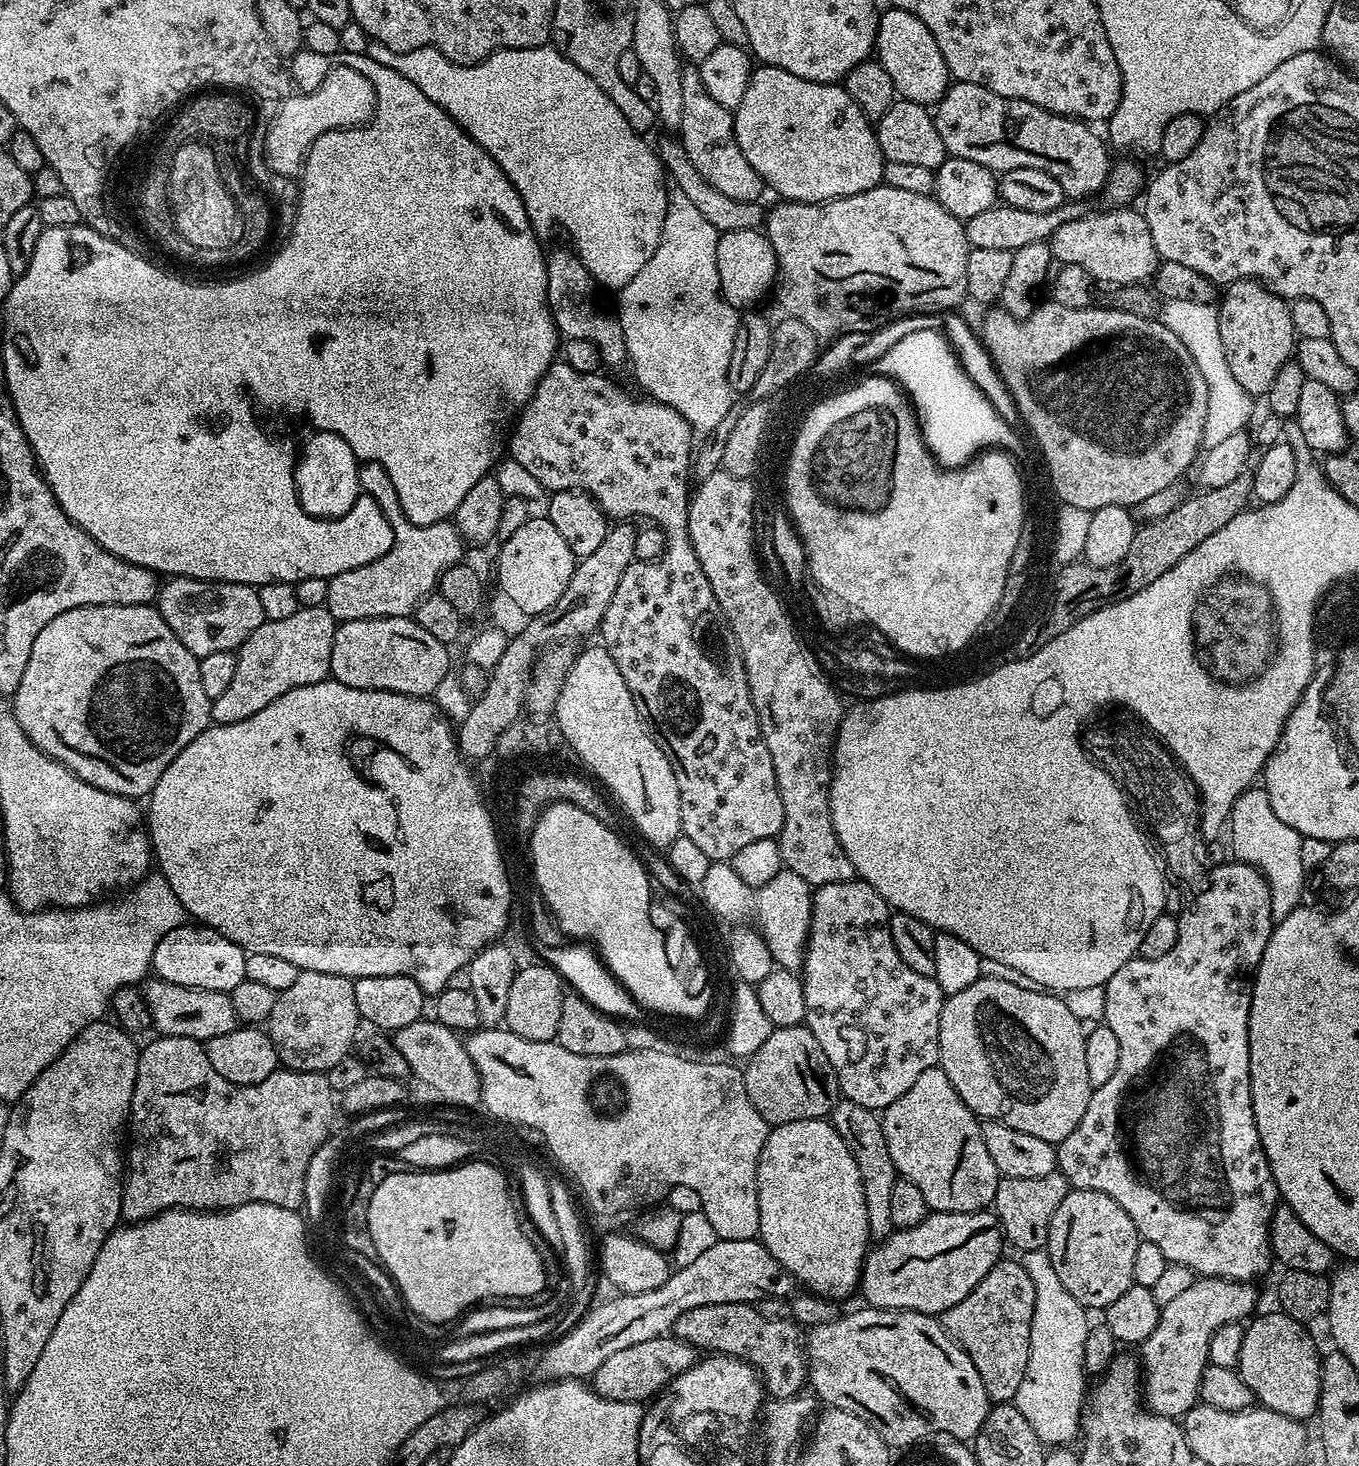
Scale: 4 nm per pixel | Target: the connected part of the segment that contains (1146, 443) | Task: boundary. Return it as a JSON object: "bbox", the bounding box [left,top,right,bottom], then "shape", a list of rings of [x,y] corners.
{"bbox":[978,302,1208,509],"shape":[[[1051,302],[1037,303],[1032,313],[1026,319],[1020,320],[1017,316],[1011,316],[1003,307],[992,306],[987,309],[984,321],[978,324],[978,335],[984,342],[984,349],[990,354],[996,373],[1002,378],[1006,390],[1014,398],[1016,409],[1020,412],[1023,427],[1032,431],[1034,439],[1040,443],[1042,463],[1050,466],[1052,476],[1055,477],[1055,496],[1062,503],[1066,503],[1068,494],[1074,492],[1074,486],[1080,484],[1080,496],[1084,498],[1084,492],[1090,492],[1090,488],[1084,488],[1092,484],[1092,504],[1096,502],[1096,509],[1102,506],[1122,506],[1128,508],[1136,504],[1143,505],[1146,498],[1154,498],[1154,494],[1167,492],[1173,487],[1172,483],[1187,470],[1192,458],[1201,451],[1204,439],[1204,423],[1206,422],[1206,410],[1208,409],[1208,391],[1206,382],[1198,370],[1198,366],[1192,363],[1190,354],[1182,346],[1182,342],[1159,319],[1130,314],[1126,310],[1118,310],[1111,306],[1096,308],[1071,308],[1070,306],[1058,306]]]}

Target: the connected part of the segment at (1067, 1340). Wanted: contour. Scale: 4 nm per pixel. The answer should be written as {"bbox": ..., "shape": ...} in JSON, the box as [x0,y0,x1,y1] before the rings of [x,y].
{"bbox":[1015,1248,1090,1446],"shape":[[[1043,1248],[1033,1252],[1025,1252],[1022,1263],[1026,1274],[1030,1274],[1030,1282],[1034,1282],[1034,1314],[1030,1322],[1030,1358],[1026,1362],[1026,1374],[1022,1374],[1022,1386],[1018,1386],[1015,1406],[1030,1422],[1034,1434],[1038,1434],[1041,1444],[1045,1446],[1068,1446],[1078,1436],[1082,1428],[1082,1413],[1086,1408],[1086,1388],[1084,1392],[1084,1351],[1086,1350],[1087,1332],[1090,1327],[1089,1313],[1084,1305],[1062,1286],[1062,1281],[1054,1270],[1054,1262],[1050,1262],[1047,1251]]]}

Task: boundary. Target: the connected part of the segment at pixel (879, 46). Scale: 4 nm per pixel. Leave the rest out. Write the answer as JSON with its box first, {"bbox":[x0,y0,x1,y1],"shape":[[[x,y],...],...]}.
{"bbox":[874,8,950,106],"shape":[[[885,8],[880,12],[880,29],[876,35],[874,52],[886,74],[890,74],[890,82],[894,82],[897,97],[925,106],[939,104],[948,92],[950,77],[946,58],[942,58],[942,50],[938,50],[934,34],[930,34],[930,30],[926,30],[926,26],[914,18],[914,14],[901,8]]]}

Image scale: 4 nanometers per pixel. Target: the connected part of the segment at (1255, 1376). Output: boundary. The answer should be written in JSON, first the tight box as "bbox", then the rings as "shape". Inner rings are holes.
{"bbox":[1238,1310,1321,1422],"shape":[[[1279,1310],[1259,1316],[1244,1329],[1238,1365],[1240,1377],[1250,1386],[1253,1397],[1263,1407],[1291,1420],[1308,1422],[1311,1416],[1313,1419],[1320,1411],[1321,1353],[1316,1353],[1316,1344],[1301,1321]]]}

